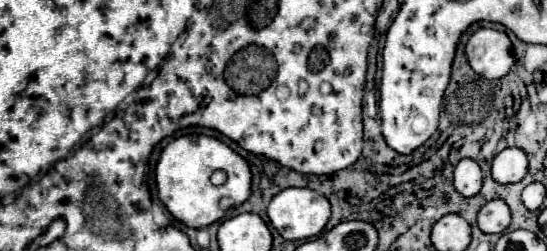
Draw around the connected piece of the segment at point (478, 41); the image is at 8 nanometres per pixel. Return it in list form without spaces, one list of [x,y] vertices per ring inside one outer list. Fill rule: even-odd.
[[[480,28],[470,36],[466,42],[466,58],[470,68],[488,80],[506,76],[514,64],[510,38],[494,28]]]

